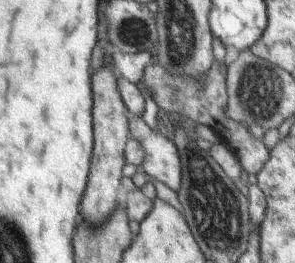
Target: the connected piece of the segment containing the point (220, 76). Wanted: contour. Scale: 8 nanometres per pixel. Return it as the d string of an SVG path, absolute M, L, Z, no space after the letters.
M213 58L209 69L204 71L200 75L200 78L194 78L184 76L183 74L167 74L165 69L153 60L146 65L141 81L146 84L146 87L150 90L150 97L161 111L165 113L177 113L178 120L186 122L187 125L195 125L198 121L201 124L209 125L214 130L214 133L218 134L218 137L224 142L223 145L235 156L242 169L242 173L245 171L247 174L253 173L253 175L256 175L263 169L264 163L271 157L271 151L262 142L262 139L253 138L249 134L247 130L248 125L245 122L235 121L226 114L226 107L228 106L227 75L226 66L223 62L221 63Z

